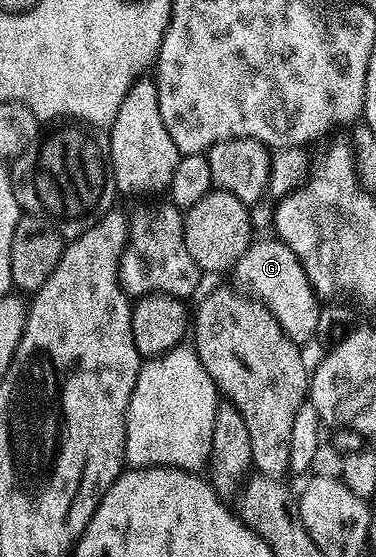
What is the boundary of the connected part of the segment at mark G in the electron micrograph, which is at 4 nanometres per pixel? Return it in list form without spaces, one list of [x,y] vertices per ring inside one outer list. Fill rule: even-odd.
[[[277,239],[251,240],[250,248],[244,251],[244,255],[240,255],[234,265],[232,276],[239,281],[237,284],[243,290],[249,291],[268,307],[276,323],[280,323],[280,327],[286,332],[286,336],[299,343],[315,340],[320,298],[314,294],[312,283],[308,283],[308,275],[300,259],[296,259],[296,251],[292,251],[292,247]]]

